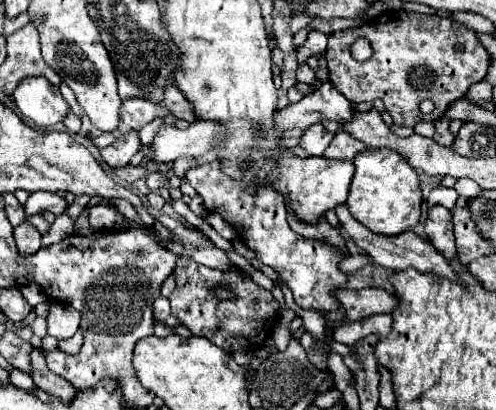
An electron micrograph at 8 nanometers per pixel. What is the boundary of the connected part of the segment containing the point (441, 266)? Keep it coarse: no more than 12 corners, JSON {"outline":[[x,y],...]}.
{"outline":[[337,207],[343,229],[375,263],[457,279],[429,241],[405,231],[371,233]]}

